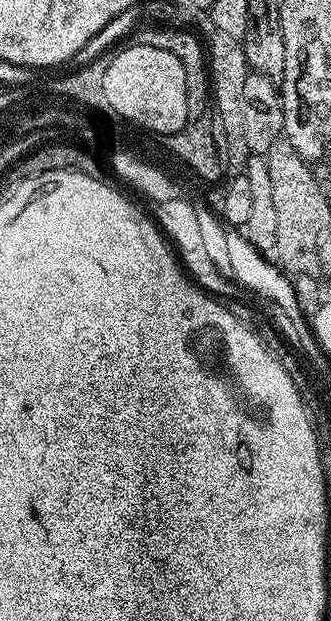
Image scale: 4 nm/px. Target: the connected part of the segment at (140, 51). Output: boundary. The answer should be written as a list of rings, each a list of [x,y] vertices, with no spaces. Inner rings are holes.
[[[126,44],[126,49],[118,48],[115,59],[106,68],[109,77],[103,79],[103,92],[109,93],[111,107],[121,109],[125,116],[134,116],[145,127],[149,127],[153,135],[168,135],[179,132],[185,114],[187,99],[187,78],[184,74],[183,63],[170,51],[160,50],[159,47]]]

